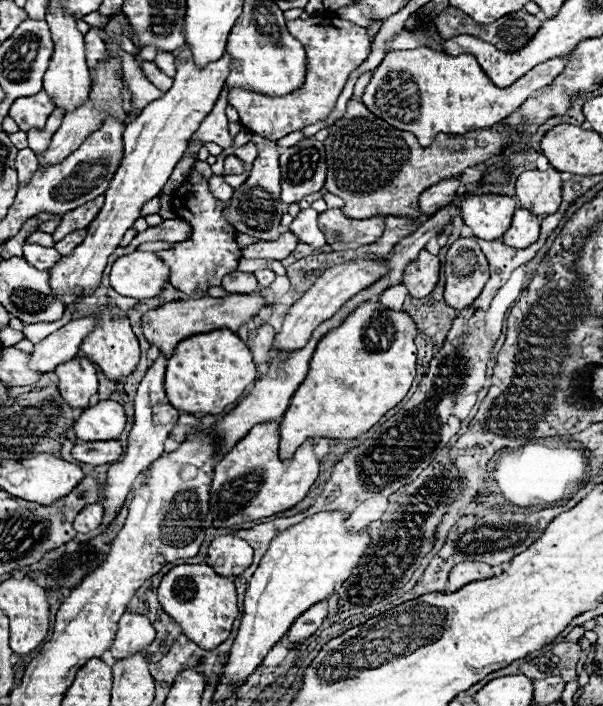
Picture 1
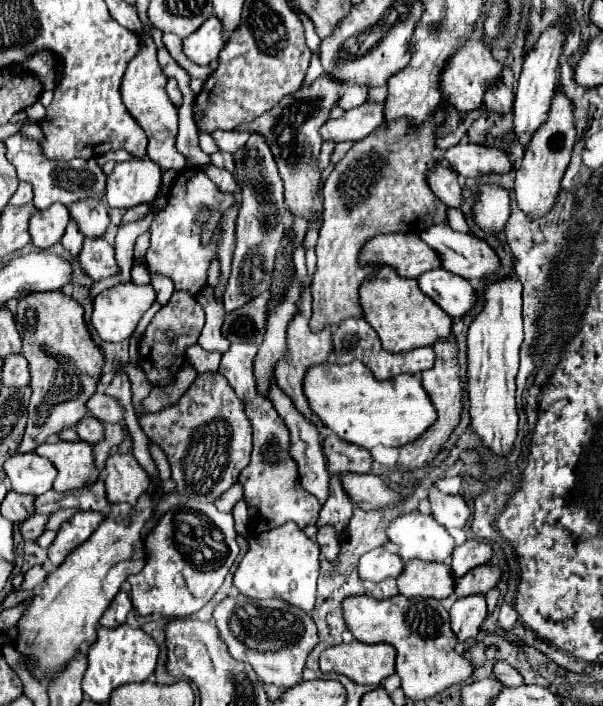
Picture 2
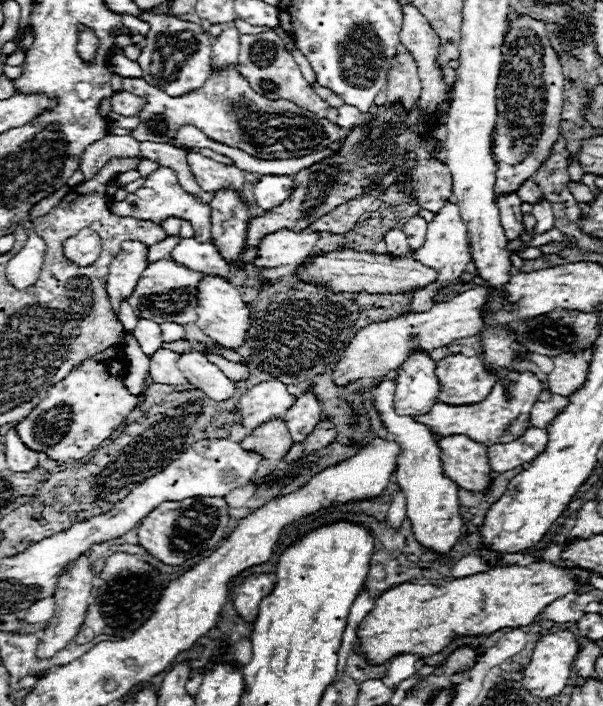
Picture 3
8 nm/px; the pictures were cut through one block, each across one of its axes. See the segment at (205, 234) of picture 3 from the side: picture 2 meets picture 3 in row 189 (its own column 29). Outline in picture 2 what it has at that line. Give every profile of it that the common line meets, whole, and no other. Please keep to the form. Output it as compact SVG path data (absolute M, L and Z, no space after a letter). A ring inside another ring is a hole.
M14 134L4 140L8 152L6 158L14 164L18 172L18 180L30 182L34 188L34 204L38 210L46 210L54 202L62 202L64 206L72 206L72 202L80 202L84 198L104 198L106 190L106 174L96 164L96 160L70 160L70 162L54 162L42 154L42 148L36 140L24 138L22 134Z

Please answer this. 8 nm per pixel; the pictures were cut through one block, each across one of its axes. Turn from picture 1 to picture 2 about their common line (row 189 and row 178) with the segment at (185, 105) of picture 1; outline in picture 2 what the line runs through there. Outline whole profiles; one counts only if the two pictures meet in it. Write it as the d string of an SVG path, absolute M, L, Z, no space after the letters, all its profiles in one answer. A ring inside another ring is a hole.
M150 158L118 162L108 176L106 200L112 208L132 208L142 202L152 202L162 184L162 168Z

